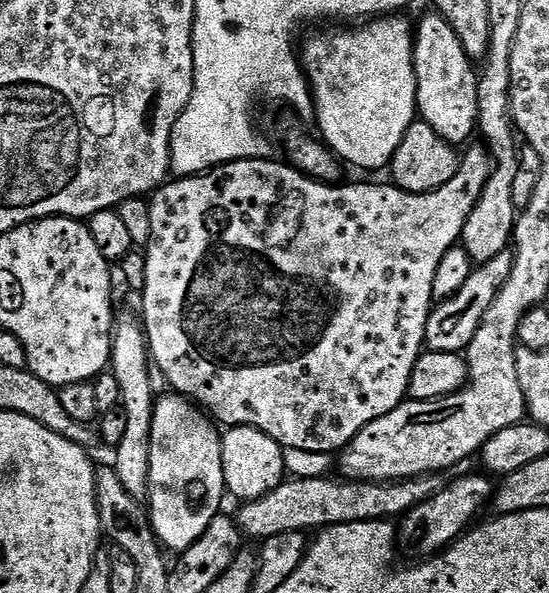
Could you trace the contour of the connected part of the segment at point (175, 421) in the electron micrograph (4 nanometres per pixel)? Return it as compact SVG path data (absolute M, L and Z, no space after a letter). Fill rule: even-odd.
M169 395L170 397L159 396L154 402L154 414L152 415L152 443L150 444L150 495L148 498L148 512L150 522L154 528L154 534L162 542L167 550L175 549L175 554L181 555L186 549L192 547L196 543L196 539L200 539L200 535L204 535L204 531L208 527L208 523L212 523L212 519L219 516L222 505L222 497L227 496L226 484L224 483L224 467L222 466L222 433L219 426L199 406L191 403L187 398L181 395Z

